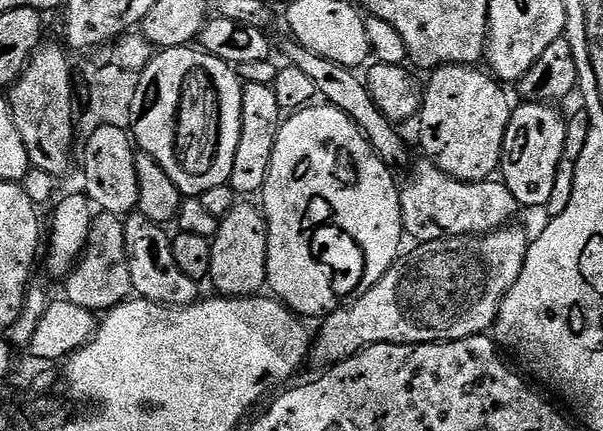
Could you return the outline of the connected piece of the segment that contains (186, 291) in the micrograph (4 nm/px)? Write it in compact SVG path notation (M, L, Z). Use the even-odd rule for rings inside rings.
M131 214L123 221L125 230L125 254L129 258L129 278L133 278L132 293L136 297L165 304L169 308L189 306L200 299L200 281L189 278L189 274L181 274L181 266L173 258L172 237L167 236L168 229L157 222L149 222L149 218Z

